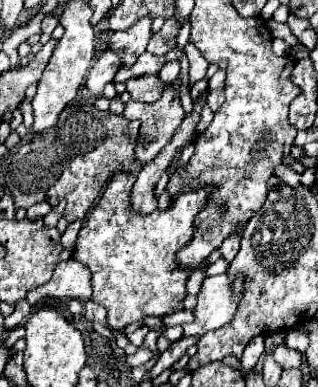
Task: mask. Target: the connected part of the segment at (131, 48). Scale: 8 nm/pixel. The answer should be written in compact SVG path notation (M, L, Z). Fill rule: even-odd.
M148 16L148 18L138 20L132 28L128 28L124 32L114 32L110 38L110 48L112 50L126 50L122 64L130 66L146 50L150 38L152 38L152 20Z

